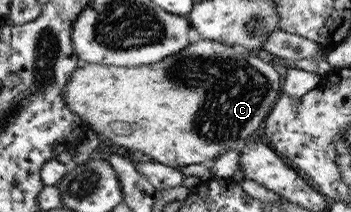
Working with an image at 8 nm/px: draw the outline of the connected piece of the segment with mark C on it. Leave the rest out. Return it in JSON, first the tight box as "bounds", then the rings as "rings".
{"bounds":[63,40,281,167],"rings":[[[199,40],[189,43],[189,47],[185,47],[181,53],[177,53],[177,56],[169,57],[159,61],[158,63],[140,66],[140,67],[114,67],[105,66],[100,64],[87,64],[83,63],[69,79],[67,87],[63,89],[63,98],[65,102],[69,104],[69,108],[73,112],[79,114],[85,122],[91,127],[91,129],[101,133],[106,140],[121,148],[127,148],[130,150],[141,151],[145,155],[150,155],[155,161],[162,163],[169,167],[185,167],[185,165],[202,164],[209,160],[215,160],[219,157],[221,151],[229,149],[229,147],[238,146],[242,143],[242,140],[247,140],[254,131],[257,131],[263,123],[263,119],[266,119],[269,112],[272,111],[273,105],[277,103],[281,95],[281,75],[278,73],[275,65],[271,63],[265,63],[257,56],[247,54],[241,49],[235,47],[229,47],[223,43],[211,40]]]}

